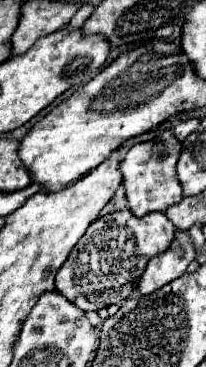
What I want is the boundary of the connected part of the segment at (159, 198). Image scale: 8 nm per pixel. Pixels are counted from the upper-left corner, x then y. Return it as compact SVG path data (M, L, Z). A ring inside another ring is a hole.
M172 129L164 131L156 141L134 145L120 163L122 185L126 189L128 207L136 217L152 211L166 211L170 205L182 201L182 187L176 175L176 161L180 155L180 143L174 139Z

